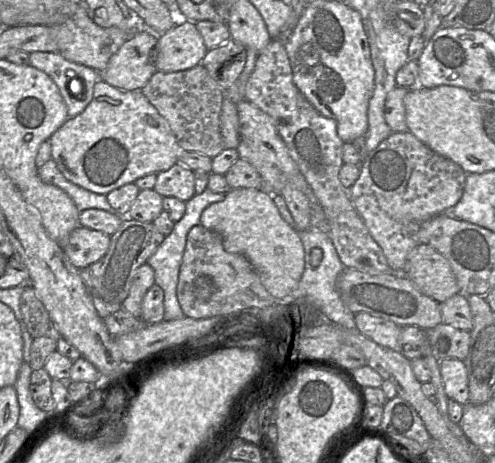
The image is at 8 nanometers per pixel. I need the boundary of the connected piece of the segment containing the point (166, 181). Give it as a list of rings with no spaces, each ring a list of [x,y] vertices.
[[[177,162],[157,174],[153,189],[162,197],[176,197],[187,202],[195,195],[195,172]]]

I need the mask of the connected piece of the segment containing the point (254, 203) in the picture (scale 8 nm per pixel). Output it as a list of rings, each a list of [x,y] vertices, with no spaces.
[[[256,188],[231,189],[223,201],[212,203],[203,211],[201,225],[221,236],[227,252],[246,257],[274,298],[291,296],[304,272],[304,246],[299,231],[280,215],[271,193]]]

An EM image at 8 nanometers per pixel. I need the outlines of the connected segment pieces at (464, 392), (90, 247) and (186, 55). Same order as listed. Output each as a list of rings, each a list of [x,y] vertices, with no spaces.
[[[444,359],[440,362],[440,371],[448,398],[462,406],[469,404],[468,373],[464,362]]]
[[[83,226],[74,229],[63,248],[71,264],[81,270],[99,261],[108,251],[111,236]]]
[[[177,14],[177,24],[158,34],[153,64],[156,71],[183,71],[201,64],[207,52],[196,23]]]

